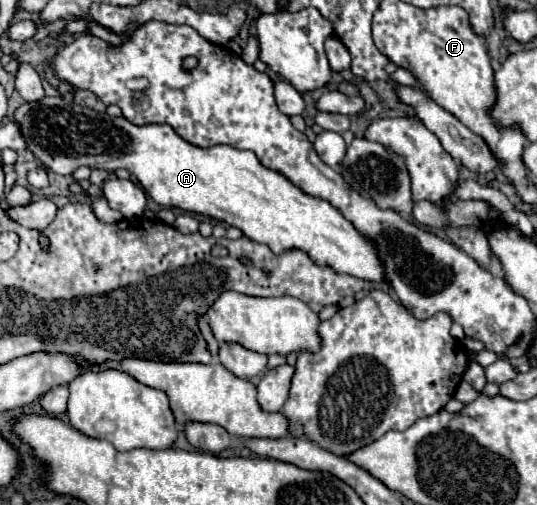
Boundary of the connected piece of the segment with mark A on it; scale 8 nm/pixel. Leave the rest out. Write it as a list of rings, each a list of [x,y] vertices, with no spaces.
[[[44,97],[38,103],[24,103],[16,109],[16,121],[20,123],[28,149],[54,173],[70,175],[80,165],[108,171],[124,167],[162,207],[178,207],[238,227],[246,237],[250,237],[256,243],[268,245],[274,253],[300,249],[308,253],[312,261],[316,261],[316,265],[330,267],[336,273],[346,273],[372,283],[386,281],[384,265],[380,265],[376,245],[372,245],[372,241],[368,241],[368,237],[364,237],[340,213],[340,209],[336,209],[322,197],[312,197],[304,193],[300,187],[292,185],[292,181],[288,181],[282,173],[276,173],[274,169],[260,165],[258,157],[252,151],[232,149],[230,145],[200,149],[176,135],[176,131],[170,125],[134,125],[124,117],[110,117],[108,113],[96,113],[90,107],[66,103],[62,97]]]

